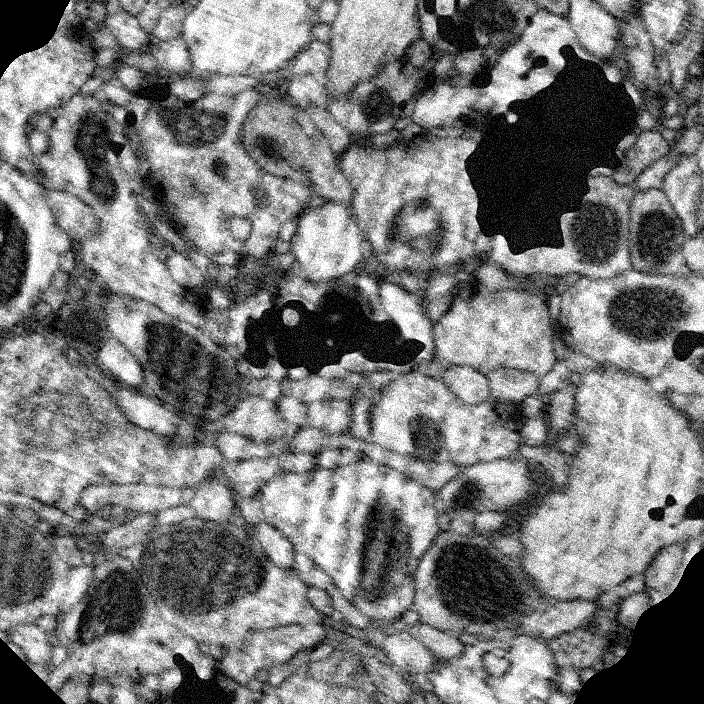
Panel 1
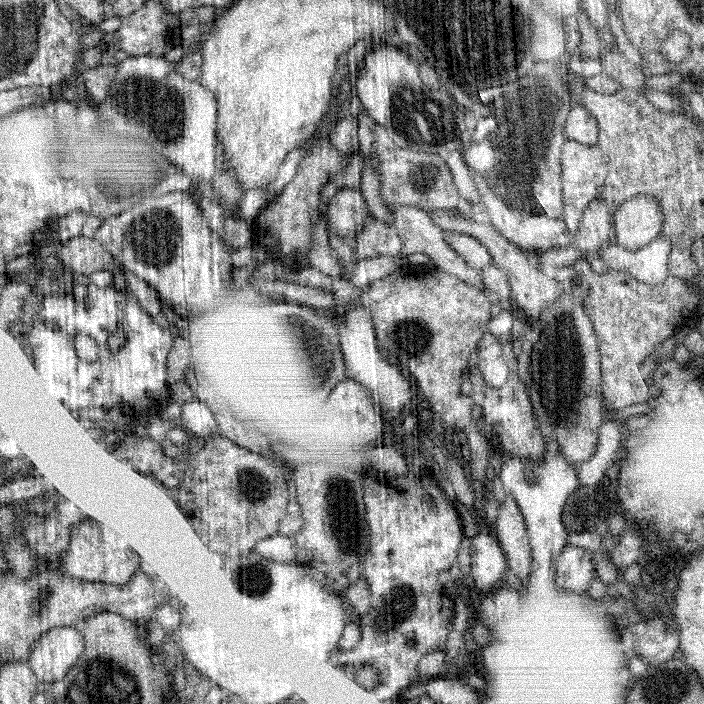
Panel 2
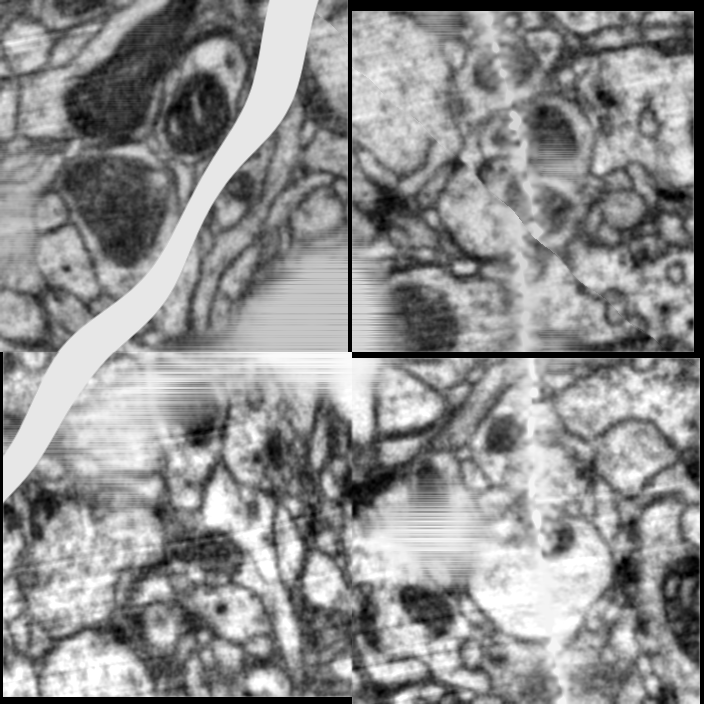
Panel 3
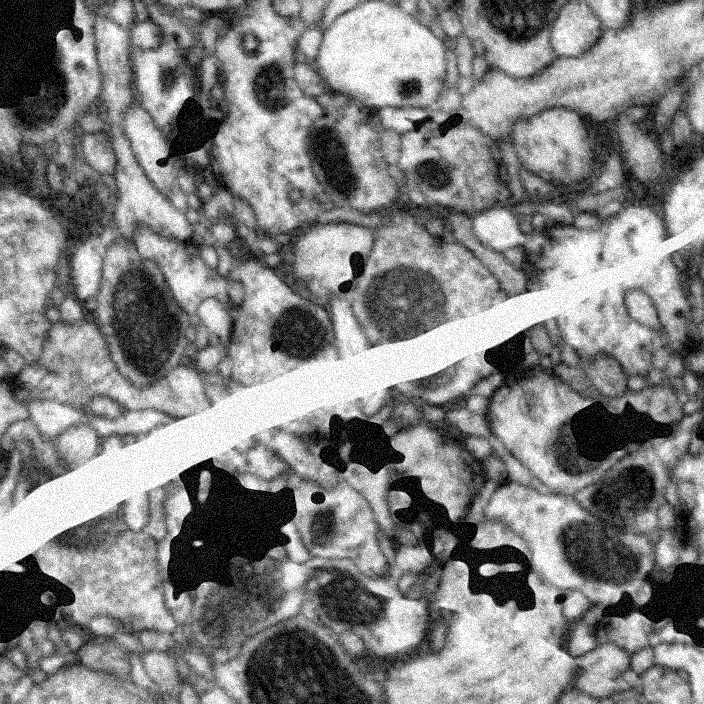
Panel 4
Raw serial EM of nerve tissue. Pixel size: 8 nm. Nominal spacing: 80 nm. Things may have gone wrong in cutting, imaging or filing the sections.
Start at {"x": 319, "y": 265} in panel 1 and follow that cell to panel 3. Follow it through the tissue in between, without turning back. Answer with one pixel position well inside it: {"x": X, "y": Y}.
{"x": 405, "y": 404}

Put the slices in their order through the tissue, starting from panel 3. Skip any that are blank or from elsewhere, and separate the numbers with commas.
3, 2, 4, 1

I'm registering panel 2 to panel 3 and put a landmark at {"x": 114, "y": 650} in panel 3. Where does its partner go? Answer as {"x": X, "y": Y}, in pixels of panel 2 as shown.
{"x": 698, "y": 574}

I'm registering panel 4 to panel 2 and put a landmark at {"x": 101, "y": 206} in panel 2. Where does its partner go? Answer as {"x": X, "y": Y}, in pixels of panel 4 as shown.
{"x": 646, "y": 464}

